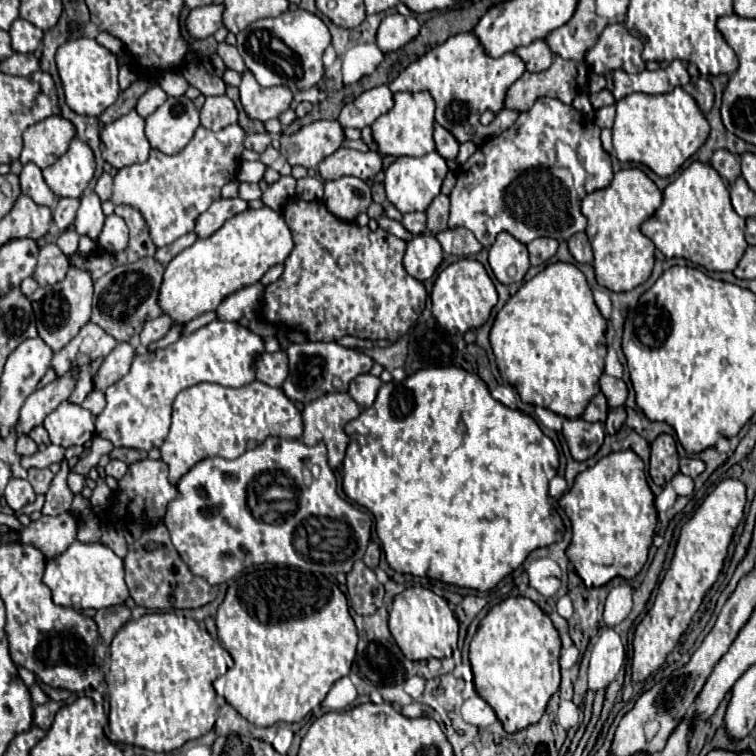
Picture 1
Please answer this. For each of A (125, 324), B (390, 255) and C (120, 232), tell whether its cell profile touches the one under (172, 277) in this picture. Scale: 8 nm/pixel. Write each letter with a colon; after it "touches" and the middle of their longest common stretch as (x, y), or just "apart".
A: touches (159, 292)
B: touches (291, 236)
C: apart

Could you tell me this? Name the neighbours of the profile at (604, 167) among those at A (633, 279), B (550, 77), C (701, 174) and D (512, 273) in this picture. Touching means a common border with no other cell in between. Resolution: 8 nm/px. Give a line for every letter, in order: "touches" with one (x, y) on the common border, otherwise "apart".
A: touches (605, 187)
B: touches (546, 96)
C: apart
D: touches (511, 236)

